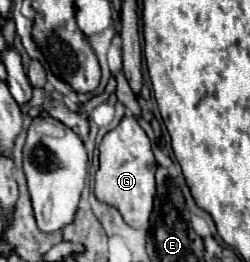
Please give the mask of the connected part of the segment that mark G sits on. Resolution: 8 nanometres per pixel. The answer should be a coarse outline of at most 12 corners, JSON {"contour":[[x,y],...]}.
{"contour":[[125,115],[99,145],[97,199],[147,227],[157,161]]}

